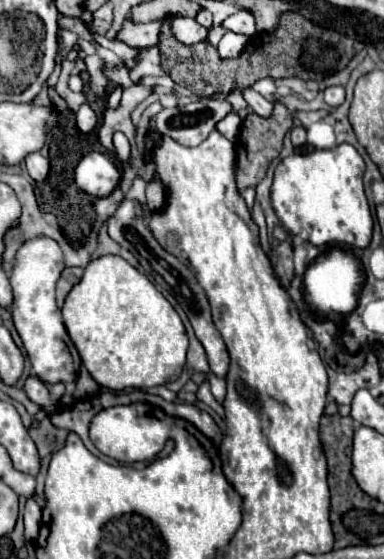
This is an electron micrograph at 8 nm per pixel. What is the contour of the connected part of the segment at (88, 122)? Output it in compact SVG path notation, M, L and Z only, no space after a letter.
M83 103L79 107L79 111L75 113L75 117L77 117L77 127L83 133L89 133L95 127L95 123L97 123L97 115L95 115L95 111L87 103Z

